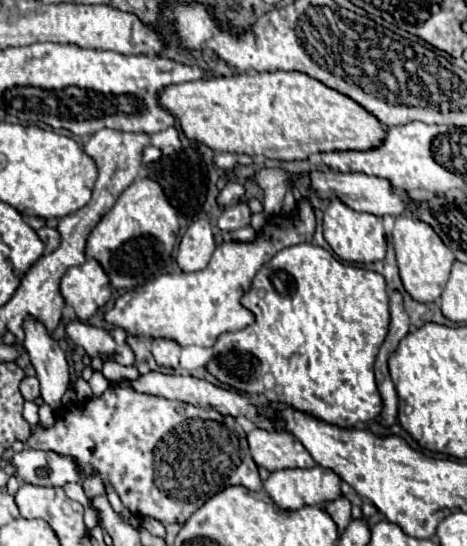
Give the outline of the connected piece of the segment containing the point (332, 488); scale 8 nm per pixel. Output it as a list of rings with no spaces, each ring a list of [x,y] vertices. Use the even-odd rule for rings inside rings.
[[[322,466],[278,470],[264,480],[264,492],[278,508],[292,512],[340,496],[340,476]]]

